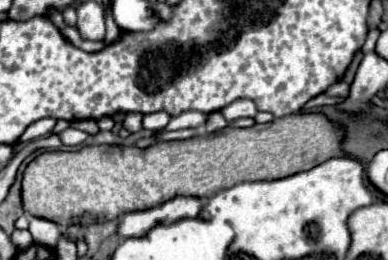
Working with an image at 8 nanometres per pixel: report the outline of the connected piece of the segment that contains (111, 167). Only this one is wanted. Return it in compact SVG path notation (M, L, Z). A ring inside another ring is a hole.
M317 112L309 114L309 118L297 118L297 114L285 116L273 120L271 124L255 128L229 126L221 134L211 134L205 138L193 138L183 142L159 142L145 150L135 146L85 146L79 152L43 152L27 166L23 174L23 206L29 214L53 220L61 228L81 222L83 226L89 226L95 222L115 220L125 212L159 206L161 202L167 202L175 196L209 198L219 190L231 188L245 180L277 180L289 174L297 174L301 170L311 170L313 166L319 166L329 158L343 156L343 138L345 132L325 114ZM265 170L275 170L277 174L269 176L265 174Z

